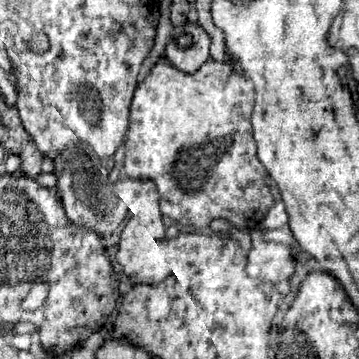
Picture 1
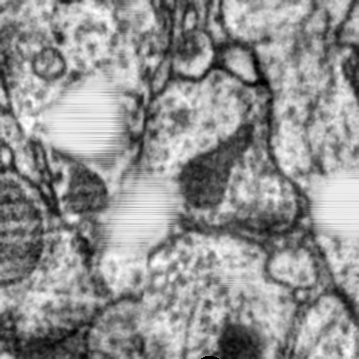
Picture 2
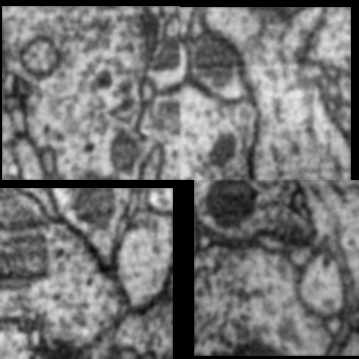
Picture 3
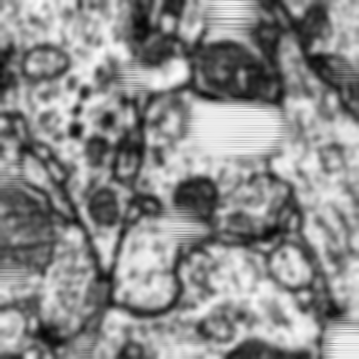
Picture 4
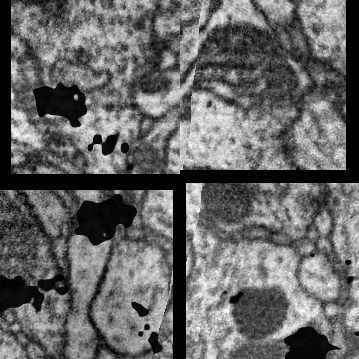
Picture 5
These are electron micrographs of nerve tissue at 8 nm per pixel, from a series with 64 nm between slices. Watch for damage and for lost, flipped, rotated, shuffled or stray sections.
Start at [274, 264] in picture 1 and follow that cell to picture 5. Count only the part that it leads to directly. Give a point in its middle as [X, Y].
[315, 274]

